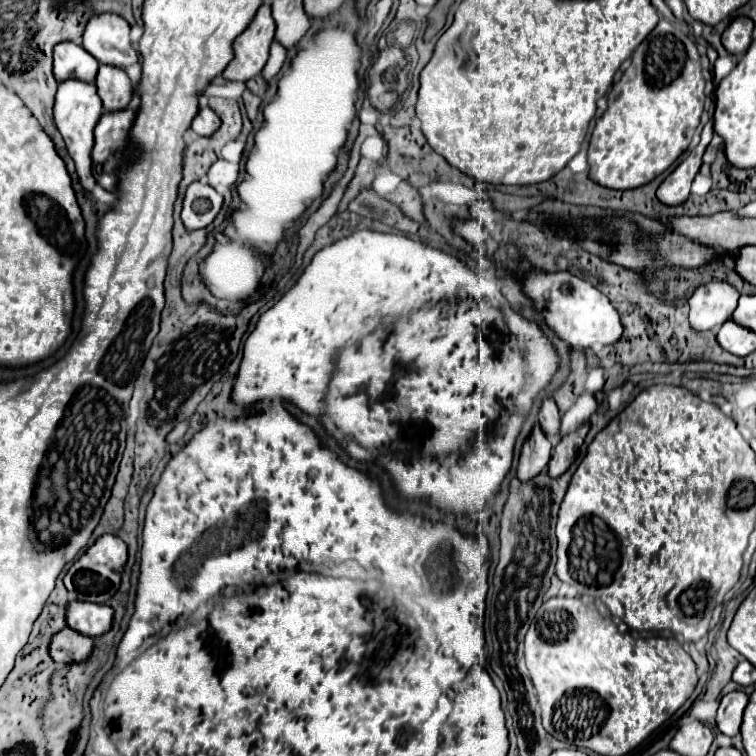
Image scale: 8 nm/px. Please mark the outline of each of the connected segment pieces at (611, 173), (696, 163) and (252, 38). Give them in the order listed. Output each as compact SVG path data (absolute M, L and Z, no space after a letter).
M660 20L658 26L644 38L644 42L634 50L632 64L624 72L618 84L612 86L608 94L608 110L596 120L596 128L590 138L588 164L590 178L600 186L614 190L640 188L668 170L678 156L688 148L694 130L700 124L704 110L704 78L700 68L700 54L694 42L668 20Z
M708 124L704 128L704 132L702 132L702 142L660 184L660 188L658 188L658 200L660 202L664 202L668 206L678 206L678 204L682 204L682 202L688 200L688 196L690 196L690 184L692 184L694 176L698 174L698 170L702 166L702 154L704 154L706 144L710 142L710 138L712 136L710 136L710 124Z
M262 4L256 18L234 42L234 60L224 70L226 80L248 82L258 76L268 62L270 44L274 40L274 18L268 4Z

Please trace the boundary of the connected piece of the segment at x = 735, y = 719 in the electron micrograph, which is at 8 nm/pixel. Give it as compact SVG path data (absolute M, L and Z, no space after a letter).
M730 692L720 700L720 708L716 712L716 726L726 736L736 736L740 732L742 712L748 704L748 696L744 692Z

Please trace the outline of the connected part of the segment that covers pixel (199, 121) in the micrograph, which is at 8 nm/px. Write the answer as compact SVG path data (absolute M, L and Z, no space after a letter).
M202 106L198 116L194 118L192 122L192 130L198 134L198 136L212 136L216 130L220 128L220 118L214 114L214 110L210 110L208 106Z

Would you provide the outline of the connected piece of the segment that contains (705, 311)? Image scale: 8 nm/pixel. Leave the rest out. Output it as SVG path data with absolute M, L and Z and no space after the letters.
M708 282L698 286L690 302L690 326L696 330L718 330L732 318L740 294L728 282Z

